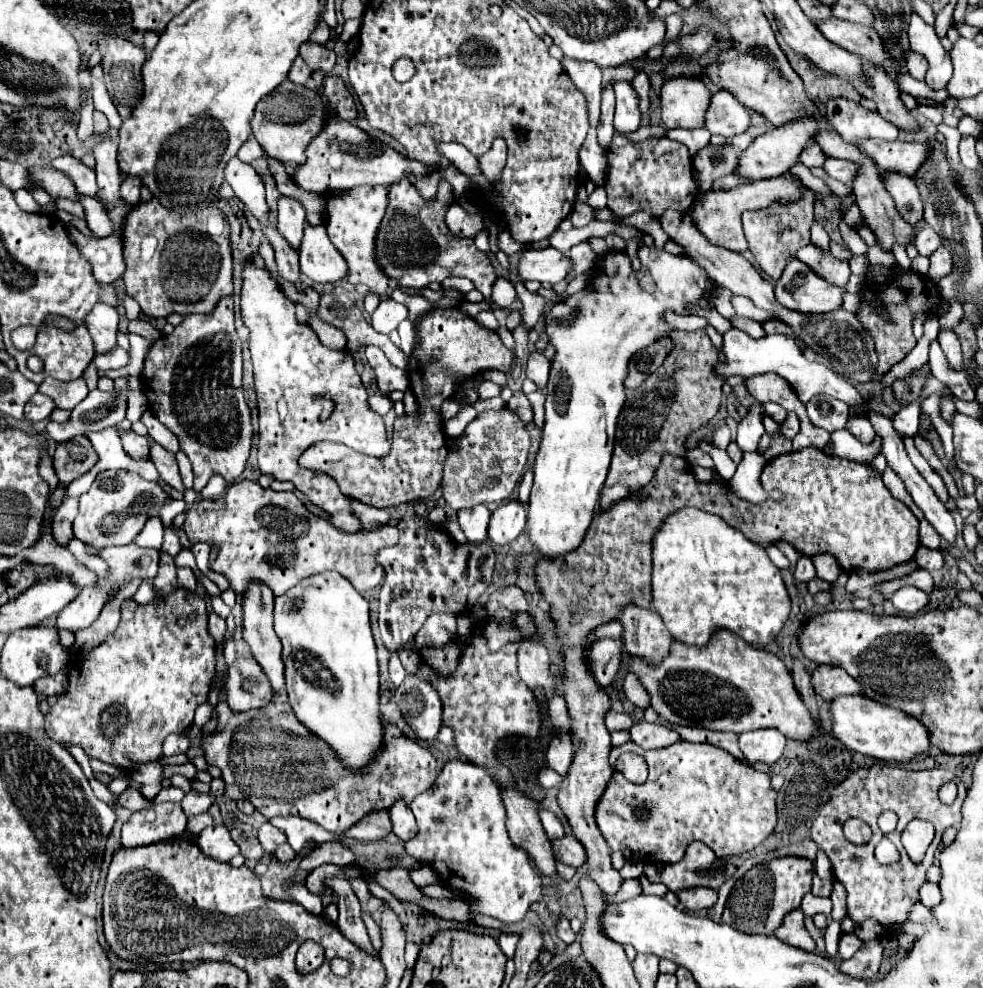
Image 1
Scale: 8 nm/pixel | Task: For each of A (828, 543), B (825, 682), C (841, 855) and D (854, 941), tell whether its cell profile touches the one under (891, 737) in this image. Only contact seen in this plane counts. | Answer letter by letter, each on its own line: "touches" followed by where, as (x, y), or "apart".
A: apart
B: touches (845, 695)
C: touches (888, 763)
D: apart

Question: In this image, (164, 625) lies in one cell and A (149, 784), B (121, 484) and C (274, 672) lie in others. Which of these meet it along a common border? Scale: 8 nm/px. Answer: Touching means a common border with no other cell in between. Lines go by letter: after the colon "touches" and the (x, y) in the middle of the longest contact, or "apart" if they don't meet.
A: touches (145, 762)
B: apart
C: apart

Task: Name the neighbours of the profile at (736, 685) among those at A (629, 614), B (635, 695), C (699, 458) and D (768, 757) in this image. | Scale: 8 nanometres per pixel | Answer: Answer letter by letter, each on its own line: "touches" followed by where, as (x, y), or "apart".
A: touches (653, 666)
B: touches (643, 685)
C: apart
D: touches (765, 729)

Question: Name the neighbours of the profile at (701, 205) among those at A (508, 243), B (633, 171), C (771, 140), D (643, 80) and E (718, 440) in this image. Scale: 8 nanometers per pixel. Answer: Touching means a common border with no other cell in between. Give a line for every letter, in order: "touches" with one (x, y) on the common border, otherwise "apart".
A: apart
B: touches (694, 202)
C: touches (769, 178)
D: apart
E: apart

